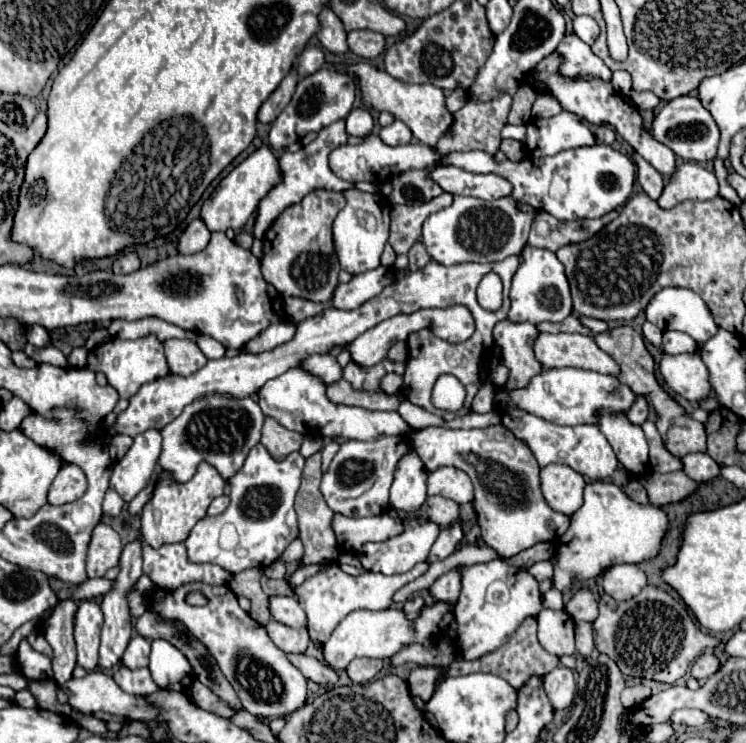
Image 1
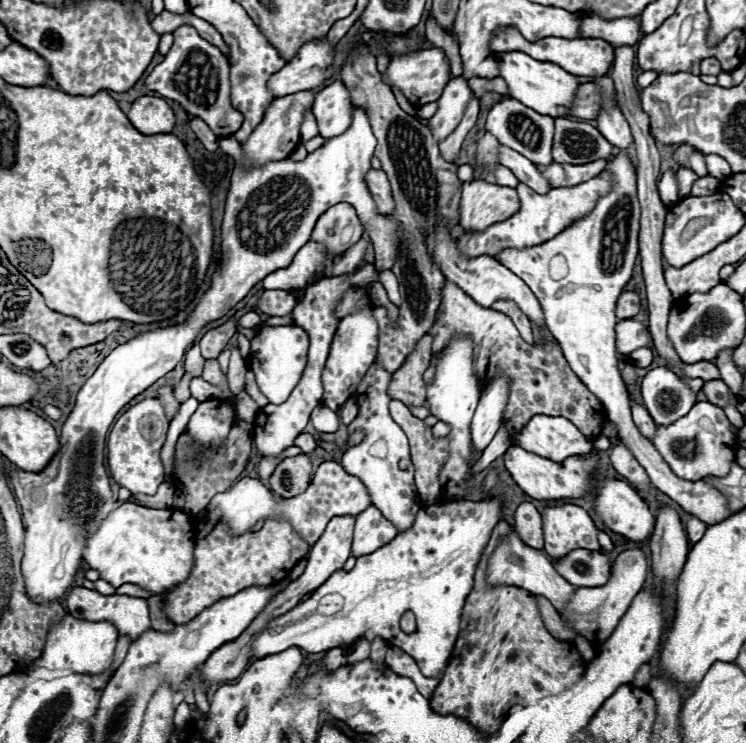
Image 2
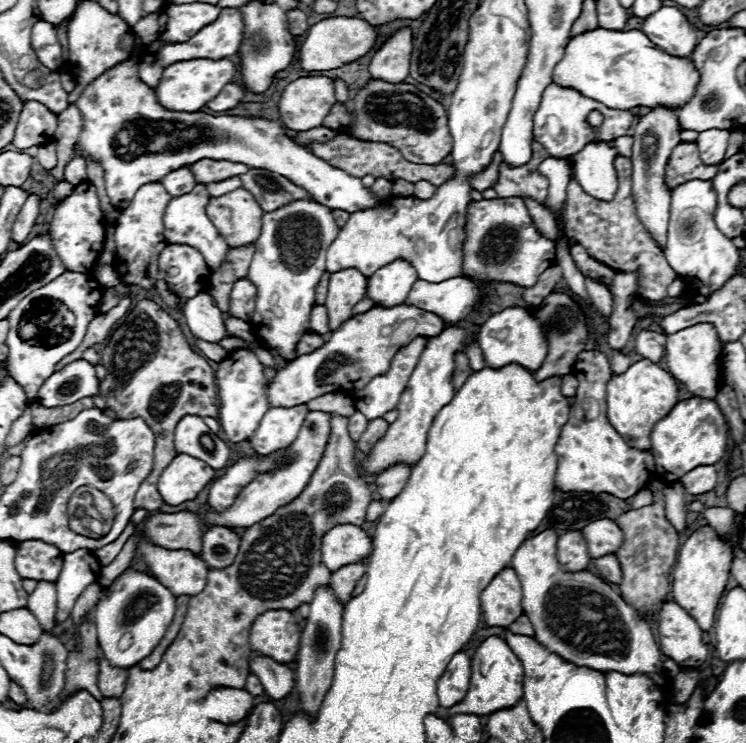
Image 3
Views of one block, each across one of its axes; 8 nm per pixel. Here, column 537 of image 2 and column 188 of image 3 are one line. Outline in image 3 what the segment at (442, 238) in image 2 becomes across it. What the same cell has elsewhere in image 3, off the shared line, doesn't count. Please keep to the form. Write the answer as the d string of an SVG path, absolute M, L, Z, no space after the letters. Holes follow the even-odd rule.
M202 290L202 292L198 292L198 296L186 300L184 318L186 318L192 334L202 340L218 342L218 340L226 338L224 314L216 306L216 302L208 294L208 290Z

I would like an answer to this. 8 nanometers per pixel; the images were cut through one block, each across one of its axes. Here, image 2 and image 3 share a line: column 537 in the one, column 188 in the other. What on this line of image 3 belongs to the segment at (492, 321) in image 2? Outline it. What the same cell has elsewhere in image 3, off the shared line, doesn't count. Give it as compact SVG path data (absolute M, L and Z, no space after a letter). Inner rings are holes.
M142 300L130 310L122 324L110 334L108 344L100 352L100 362L108 370L108 378L100 386L100 392L108 396L108 408L116 418L144 418L156 436L152 472L140 484L134 498L136 508L156 512L164 504L156 488L158 478L178 454L174 448L174 428L178 420L182 420L182 416L218 418L214 368L204 354L188 344L178 322L152 300Z

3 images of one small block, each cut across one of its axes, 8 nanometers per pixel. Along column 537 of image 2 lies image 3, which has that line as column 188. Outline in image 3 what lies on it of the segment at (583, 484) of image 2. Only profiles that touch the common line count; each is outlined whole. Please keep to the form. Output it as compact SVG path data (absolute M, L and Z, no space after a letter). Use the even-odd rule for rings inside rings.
M178 454L160 474L158 492L166 504L178 506L186 500L196 498L196 494L216 478L216 470L206 462L192 458L188 454Z

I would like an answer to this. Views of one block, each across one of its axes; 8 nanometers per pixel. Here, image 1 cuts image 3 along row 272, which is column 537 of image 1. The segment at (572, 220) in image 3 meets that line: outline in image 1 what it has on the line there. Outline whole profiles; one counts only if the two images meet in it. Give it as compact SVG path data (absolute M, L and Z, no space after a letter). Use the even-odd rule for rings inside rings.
M526 618L520 628L514 632L514 636L504 644L500 646L498 650L474 660L474 662L466 662L462 660L460 656L452 662L450 666L450 672L446 672L446 676L460 676L460 674L472 674L472 672L490 672L490 674L496 674L496 676L502 676L510 686L514 688L520 688L526 684L526 680L530 676L544 676L548 674L550 670L554 670L558 666L558 658L554 654L548 654L538 638L536 638L536 620L534 618Z

